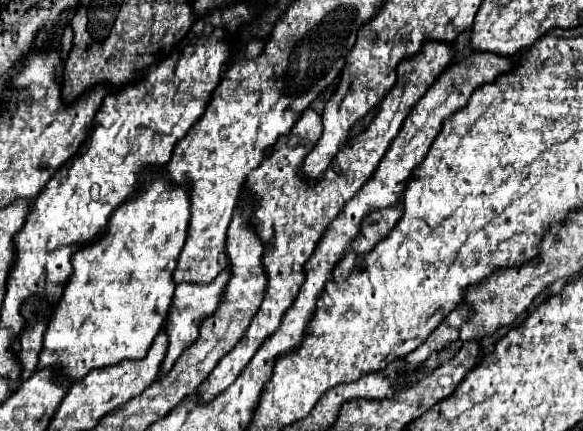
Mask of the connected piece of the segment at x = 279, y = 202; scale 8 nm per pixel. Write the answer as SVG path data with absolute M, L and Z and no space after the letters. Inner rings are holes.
M427 40L419 54L413 54L401 60L401 64L397 66L397 82L377 106L377 114L373 122L365 132L345 142L345 146L335 154L329 168L323 172L323 180L307 180L307 176L301 172L305 156L315 148L317 140L321 138L321 116L311 108L303 112L303 116L291 128L289 134L277 138L277 142L273 144L265 160L253 172L249 172L247 186L251 194L257 198L253 226L261 236L263 244L267 246L263 254L263 266L265 266L269 284L265 290L263 304L253 316L245 336L235 344L235 348L227 356L219 360L215 370L209 374L207 382L201 384L199 388L201 400L211 400L213 396L229 388L239 376L239 372L249 364L257 348L263 344L263 340L279 328L285 310L293 304L305 280L303 264L313 254L323 230L341 212L343 204L351 200L361 190L361 186L371 178L383 154L387 152L391 140L399 134L399 128L407 118L407 114L411 112L411 108L427 92L427 88L439 78L445 66L451 64L453 60L455 60L453 44L439 42L439 40Z

